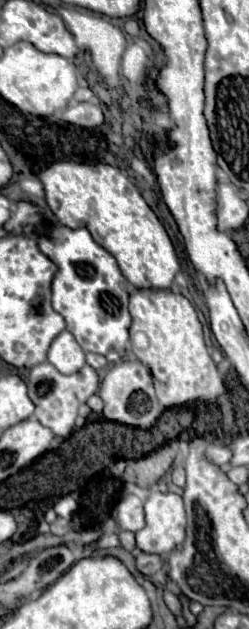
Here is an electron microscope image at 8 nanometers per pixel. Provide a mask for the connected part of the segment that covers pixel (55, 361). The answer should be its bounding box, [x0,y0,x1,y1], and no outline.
[48,330,86,374]

